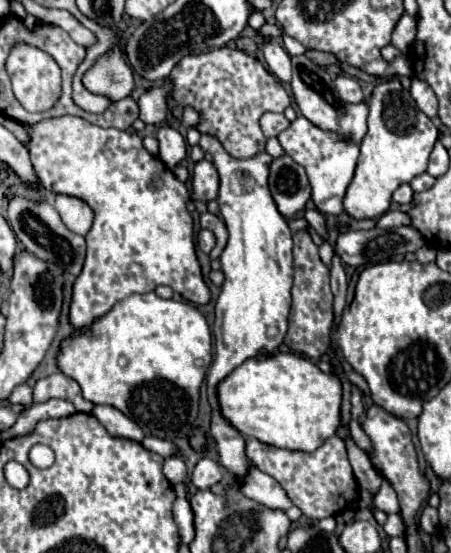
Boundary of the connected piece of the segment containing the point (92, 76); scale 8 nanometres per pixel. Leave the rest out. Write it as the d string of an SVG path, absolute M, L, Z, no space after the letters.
M122 45L114 47L108 55L100 57L96 65L84 75L84 85L88 91L106 95L110 101L124 99L134 89L132 69L126 63Z

